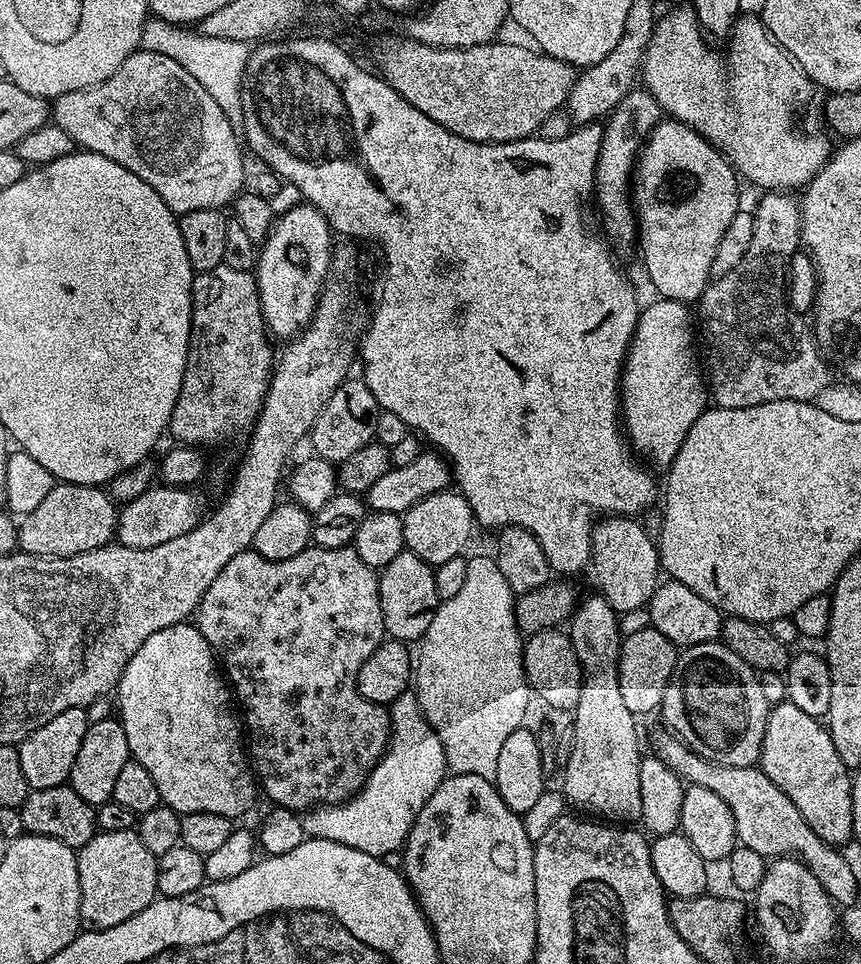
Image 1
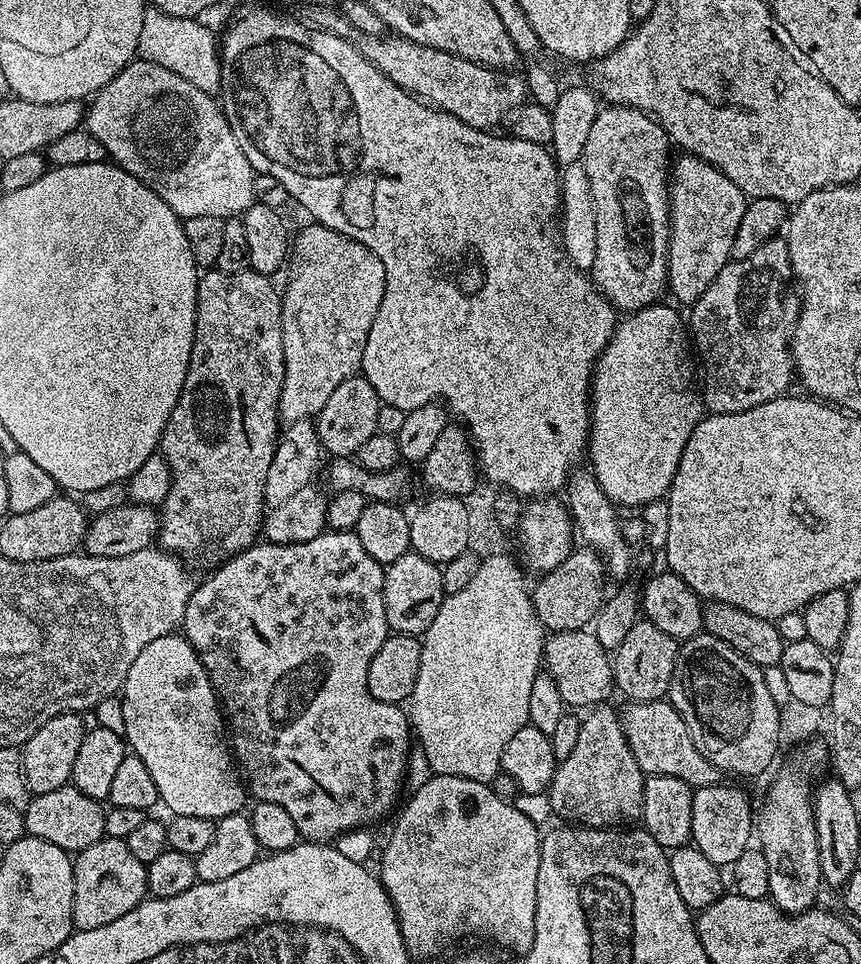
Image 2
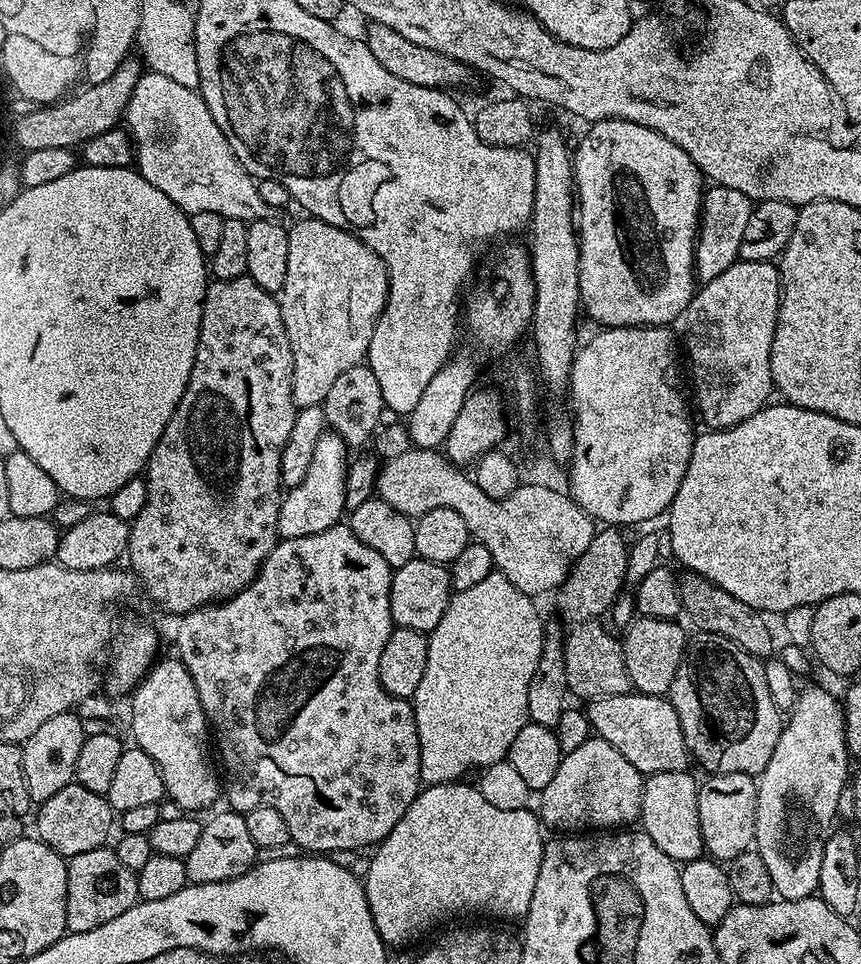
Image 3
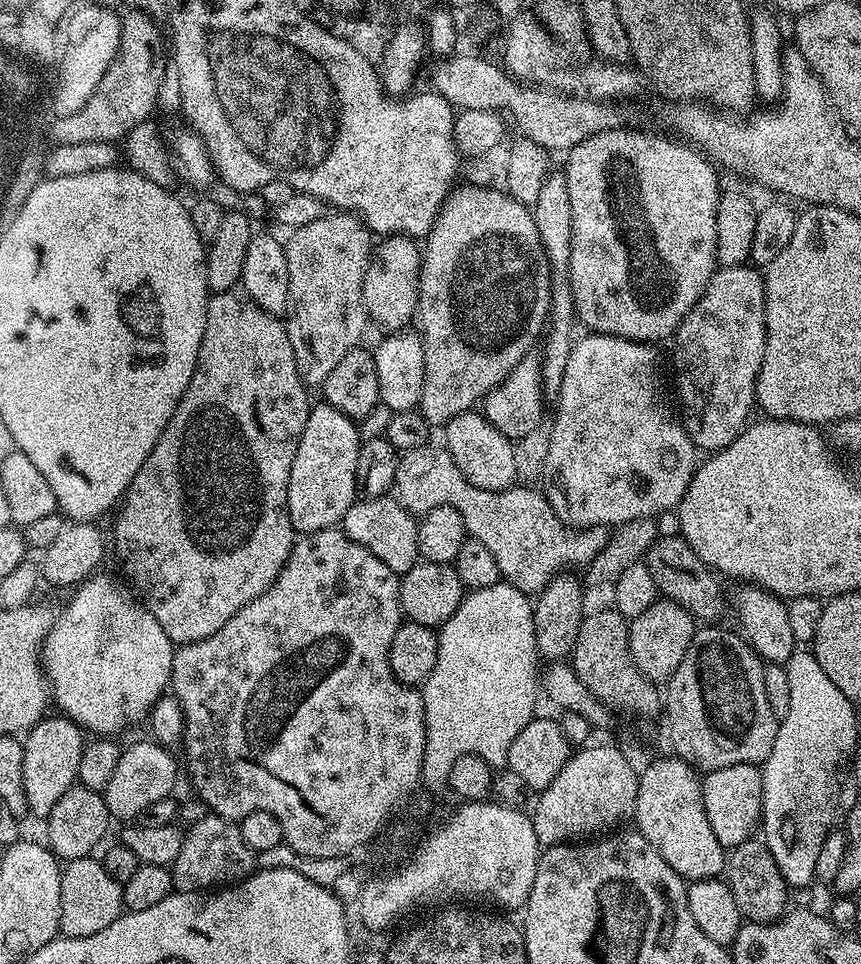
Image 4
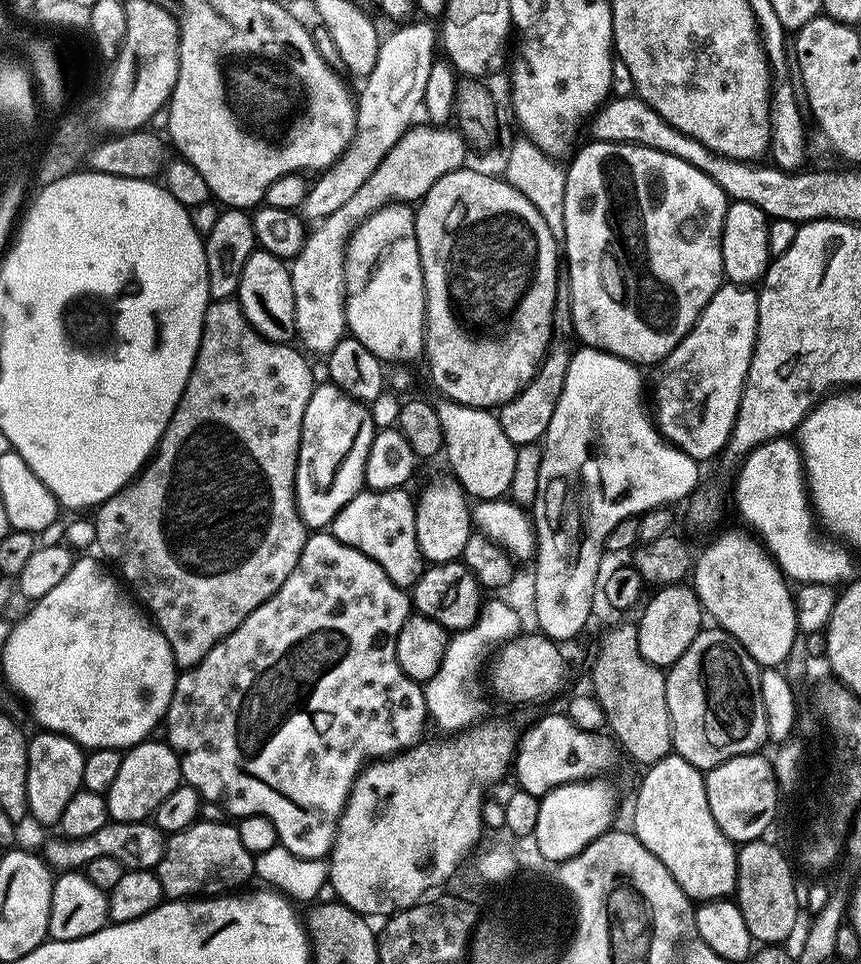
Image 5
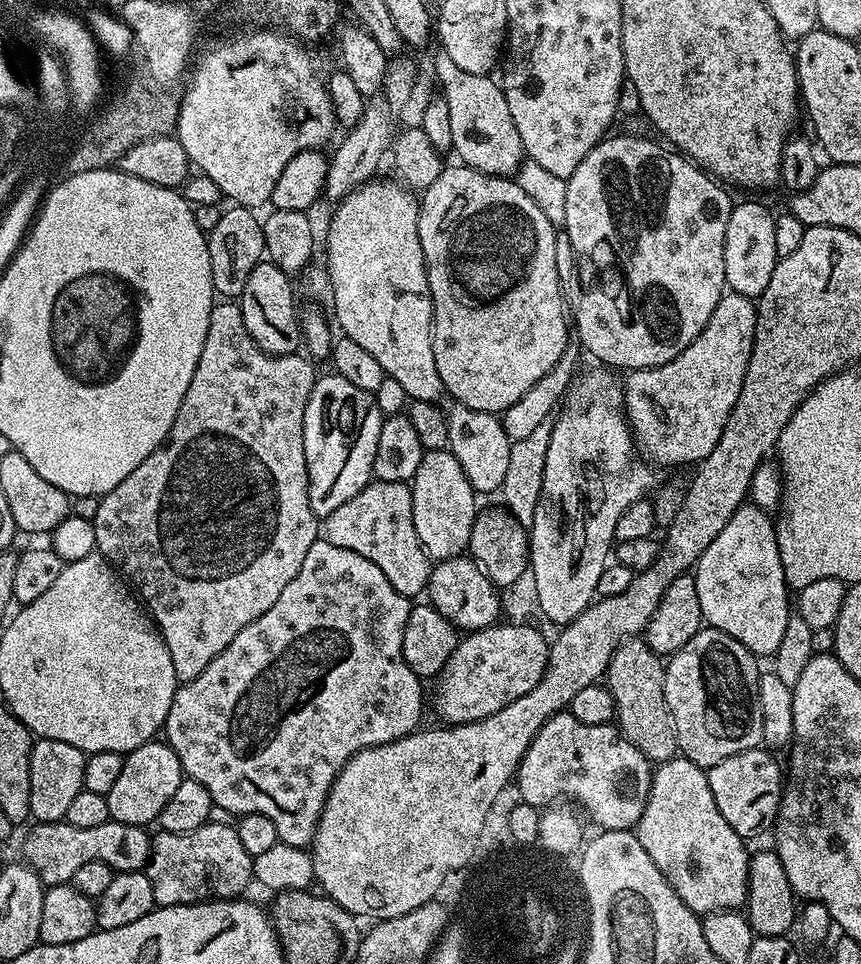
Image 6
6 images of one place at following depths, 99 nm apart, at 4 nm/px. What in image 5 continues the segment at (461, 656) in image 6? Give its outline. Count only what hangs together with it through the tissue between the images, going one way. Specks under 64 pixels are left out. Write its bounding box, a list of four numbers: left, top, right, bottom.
[494,631,568,704]

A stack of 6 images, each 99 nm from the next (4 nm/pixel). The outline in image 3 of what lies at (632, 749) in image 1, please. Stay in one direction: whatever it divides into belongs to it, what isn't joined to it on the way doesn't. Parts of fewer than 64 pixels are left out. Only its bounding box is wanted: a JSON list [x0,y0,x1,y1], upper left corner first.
[539,738,645,834]

